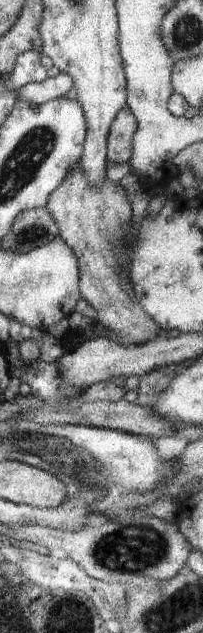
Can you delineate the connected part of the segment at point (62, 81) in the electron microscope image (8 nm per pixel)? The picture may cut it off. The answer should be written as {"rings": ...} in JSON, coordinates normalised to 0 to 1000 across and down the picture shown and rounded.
{"rings":[[[296,114],[276,122],[232,122],[197,131],[138,131],[89,141],[89,156],[148,166],[207,166],[305,152],[335,152],[365,137],[355,122]]]}

